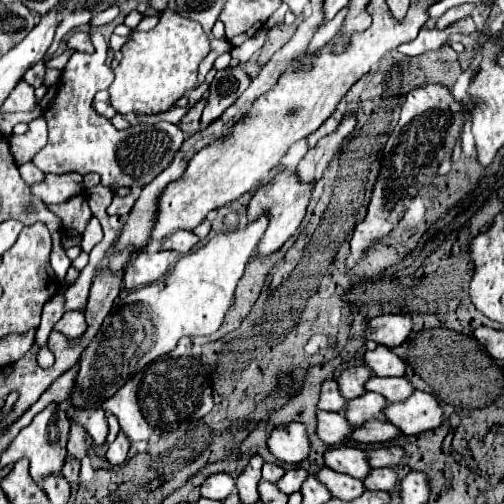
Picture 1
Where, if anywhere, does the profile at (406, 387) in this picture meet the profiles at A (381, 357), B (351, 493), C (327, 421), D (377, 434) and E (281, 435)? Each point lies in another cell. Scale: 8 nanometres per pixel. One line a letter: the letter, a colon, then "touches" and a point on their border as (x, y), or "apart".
A: touches (387, 376)
B: apart
C: apart
D: apart
E: apart

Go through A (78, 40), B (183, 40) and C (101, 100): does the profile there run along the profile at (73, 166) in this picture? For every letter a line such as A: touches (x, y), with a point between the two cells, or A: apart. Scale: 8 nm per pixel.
A: touches (92, 43)
B: touches (112, 80)
C: touches (95, 109)

